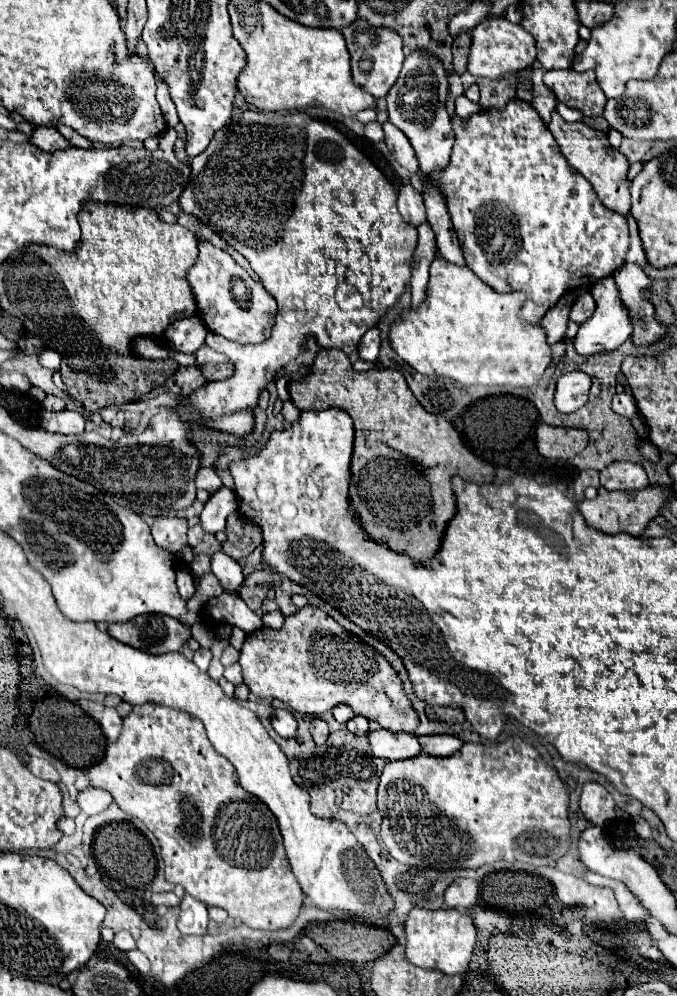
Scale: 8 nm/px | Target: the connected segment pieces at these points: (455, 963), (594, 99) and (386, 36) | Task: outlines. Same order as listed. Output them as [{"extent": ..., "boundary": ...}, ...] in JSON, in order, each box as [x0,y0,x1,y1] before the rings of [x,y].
[{"extent":[405,908,477,974],"boundary":[[[413,908],[405,920],[405,950],[407,960],[421,968],[435,968],[443,974],[463,974],[471,962],[471,954],[477,942],[477,930],[473,918],[455,908],[425,910]]]},{"extent":[543,70,607,116],"boundary":[[[549,70],[543,82],[569,108],[581,110],[585,116],[599,116],[605,110],[607,98],[601,92],[593,72],[577,70]]]},{"extent":[341,18,403,98],"boundary":[[[357,18],[349,28],[343,28],[341,34],[347,40],[347,50],[351,54],[351,72],[353,72],[353,82],[373,94],[375,98],[387,96],[389,88],[395,84],[401,64],[403,64],[403,40],[393,32],[393,28],[373,28],[365,20]]]}]

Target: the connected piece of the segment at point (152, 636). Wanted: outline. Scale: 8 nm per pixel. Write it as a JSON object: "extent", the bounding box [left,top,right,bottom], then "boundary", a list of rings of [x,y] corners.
{"extent":[107,614,191,654],"boundary":[[[143,614],[129,622],[109,624],[107,632],[115,640],[149,654],[177,652],[191,638],[189,628],[163,614]]]}

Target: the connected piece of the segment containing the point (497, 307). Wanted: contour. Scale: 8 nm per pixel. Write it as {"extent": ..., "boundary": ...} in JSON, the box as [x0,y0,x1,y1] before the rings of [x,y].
{"extent":[391,256,553,388],"boundary":[[[437,256],[431,264],[427,296],[423,304],[417,312],[403,314],[403,318],[391,326],[391,346],[411,368],[427,376],[437,374],[453,378],[463,386],[483,384],[529,388],[543,378],[545,370],[553,360],[553,354],[545,336],[545,328],[541,324],[525,324],[525,320],[519,318],[523,302],[523,292],[495,292],[469,268],[459,268]]]}

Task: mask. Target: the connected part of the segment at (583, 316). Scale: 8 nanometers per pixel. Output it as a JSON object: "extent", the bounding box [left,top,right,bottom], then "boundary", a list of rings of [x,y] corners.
{"extent":[571,292,595,324],"boundary":[[[585,292],[571,306],[571,320],[581,324],[581,322],[585,322],[593,314],[593,310],[595,310],[595,300],[593,300],[591,292]]]}

